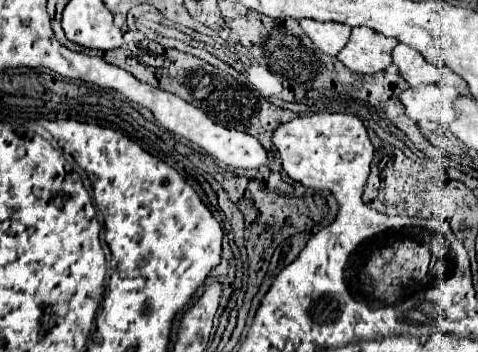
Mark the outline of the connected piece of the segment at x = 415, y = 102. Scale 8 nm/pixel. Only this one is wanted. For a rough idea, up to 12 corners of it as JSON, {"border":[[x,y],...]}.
{"border":[[420,85],[400,93],[410,119],[450,125],[458,89]]}

